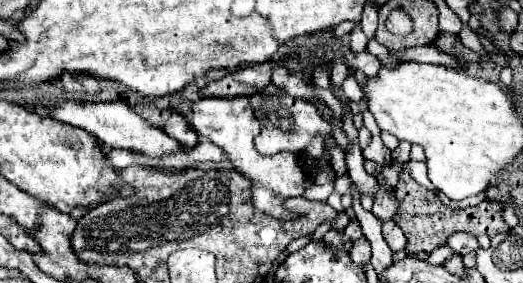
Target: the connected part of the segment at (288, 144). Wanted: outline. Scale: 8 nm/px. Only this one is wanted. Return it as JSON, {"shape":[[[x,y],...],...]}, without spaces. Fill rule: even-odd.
{"shape":[[[269,84],[263,92],[251,96],[251,108],[255,110],[255,116],[261,122],[261,134],[257,136],[255,148],[263,156],[273,156],[277,152],[293,152],[299,154],[301,150],[307,150],[307,146],[313,142],[315,136],[321,136],[323,140],[323,154],[319,156],[321,166],[331,166],[331,150],[329,150],[329,140],[333,138],[333,128],[327,120],[321,118],[317,108],[303,100],[303,98],[291,98],[283,90],[277,90],[273,84]]]}

